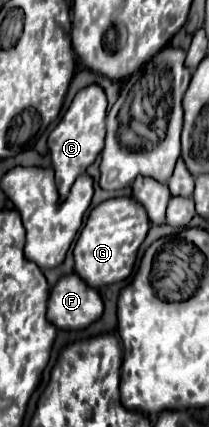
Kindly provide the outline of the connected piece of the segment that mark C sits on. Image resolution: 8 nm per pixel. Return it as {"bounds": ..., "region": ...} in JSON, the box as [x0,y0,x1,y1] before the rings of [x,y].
{"bounds":[47,83,107,201],"region":[[[93,83],[89,87],[83,87],[75,95],[67,113],[63,115],[59,125],[51,131],[47,145],[49,145],[49,153],[51,153],[51,161],[53,161],[53,169],[55,169],[55,185],[59,189],[61,201],[67,197],[75,179],[81,173],[85,173],[85,169],[101,153],[103,139],[105,139],[105,113],[107,113],[105,91]]]}

